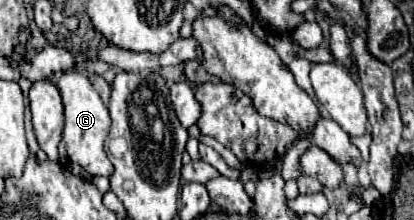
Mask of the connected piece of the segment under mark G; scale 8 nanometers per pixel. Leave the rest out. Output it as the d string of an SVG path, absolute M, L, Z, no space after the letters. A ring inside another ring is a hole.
M76 70L64 72L58 78L56 86L60 90L62 104L64 104L64 136L62 136L62 140L66 142L68 158L74 164L80 164L92 176L110 176L112 164L104 152L104 140L110 130L110 114L100 98L100 94L94 90L92 82Z

